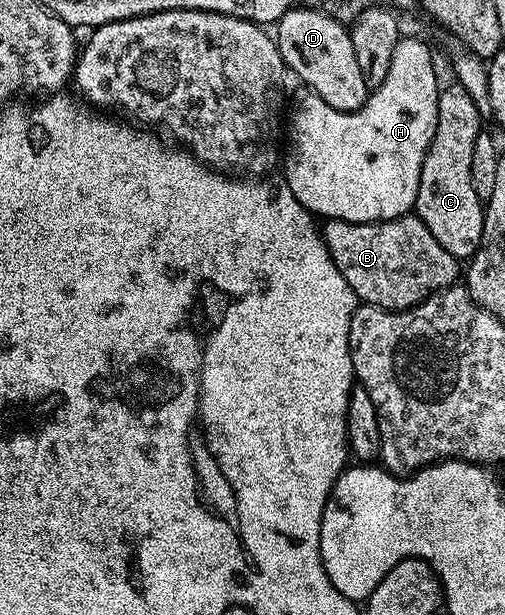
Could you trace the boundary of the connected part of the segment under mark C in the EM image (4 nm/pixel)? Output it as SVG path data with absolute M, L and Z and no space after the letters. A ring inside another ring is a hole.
M450 84L439 93L439 120L435 136L419 176L419 192L415 213L427 224L431 236L459 260L472 258L483 236L485 207L475 194L471 180L471 156L476 137L483 131L483 115L475 108L475 100L461 86Z

